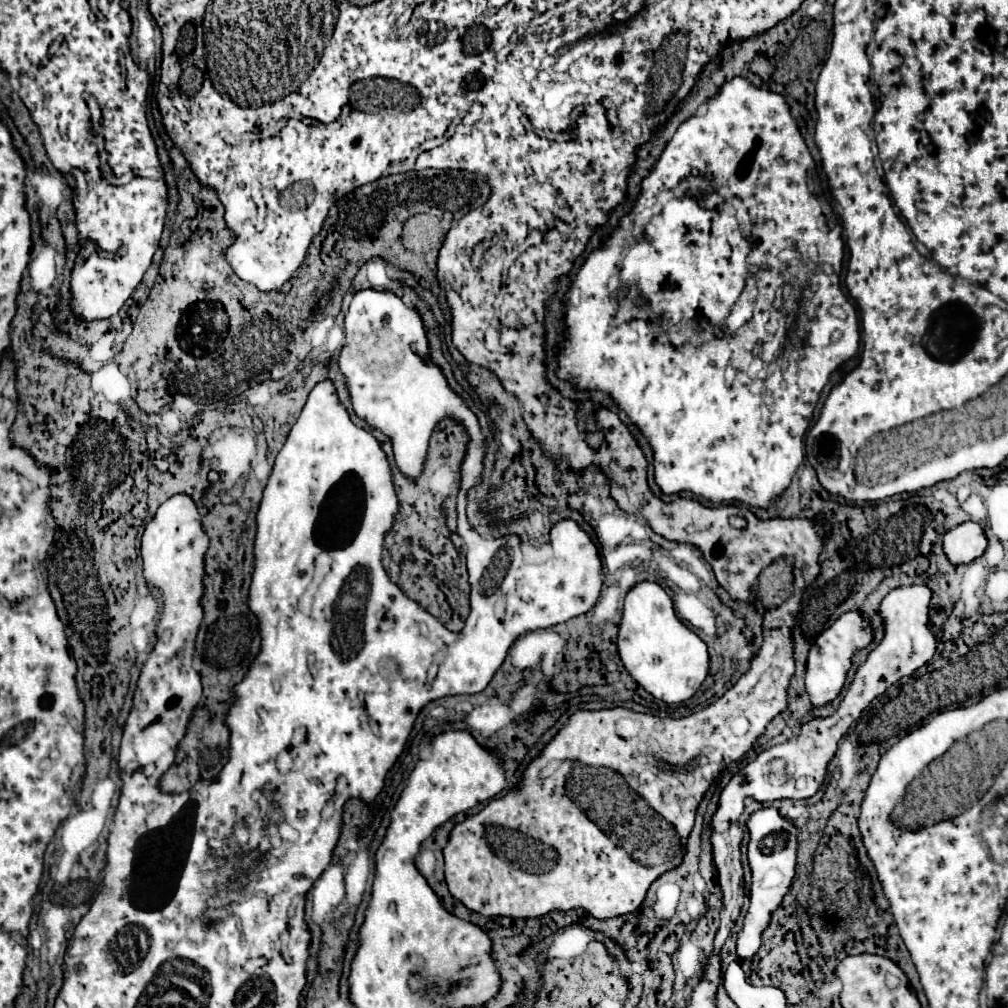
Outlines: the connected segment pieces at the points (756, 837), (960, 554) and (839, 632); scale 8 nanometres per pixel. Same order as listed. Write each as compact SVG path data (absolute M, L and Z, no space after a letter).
M757 810L747 822L749 830L749 866L753 874L751 884L751 904L745 916L741 936L737 940L737 954L741 956L741 946L761 946L761 934L769 926L773 912L781 906L785 894L789 892L791 880L795 876L799 830L797 826L783 818L779 810Z
M963 522L945 534L943 548L953 564L967 564L983 556L987 536L977 522Z
M861 610L843 612L827 630L823 630L817 636L815 646L809 650L807 674L805 674L805 692L815 708L827 706L833 700L837 700L837 696L845 686L847 672L851 668L851 660L855 652L867 648L871 642L873 642L873 630L869 628L869 620Z

